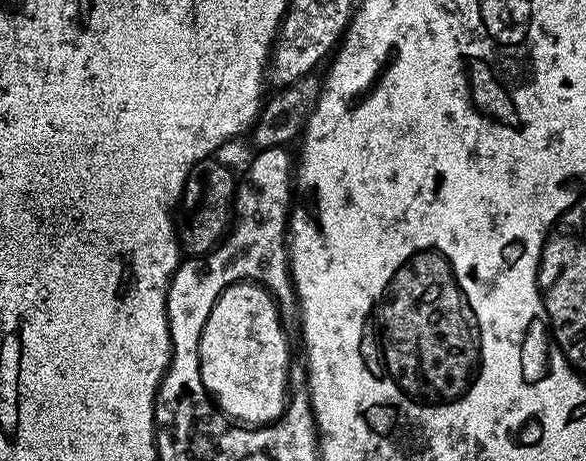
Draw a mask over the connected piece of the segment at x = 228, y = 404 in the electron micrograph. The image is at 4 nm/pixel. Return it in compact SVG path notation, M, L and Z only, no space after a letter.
M256 282L230 285L218 297L213 311L202 326L201 348L198 349L201 354L202 383L216 406L227 417L244 425L270 425L283 414L287 405L291 367L289 344L277 306L270 294L266 287Z

